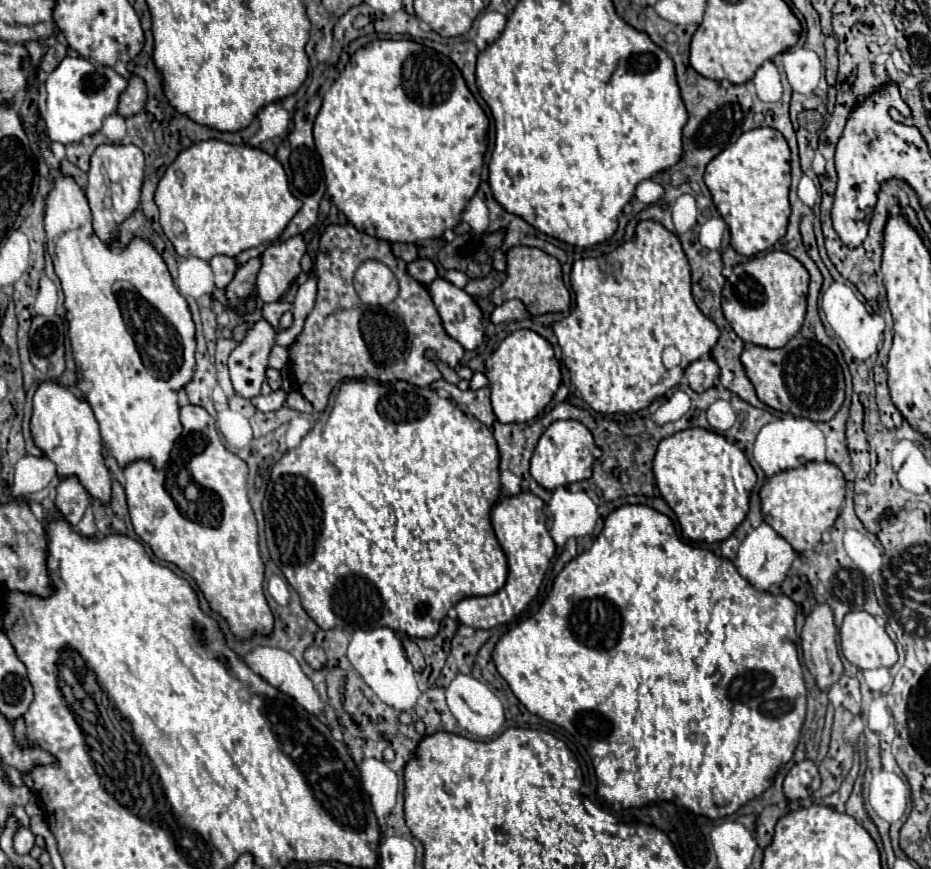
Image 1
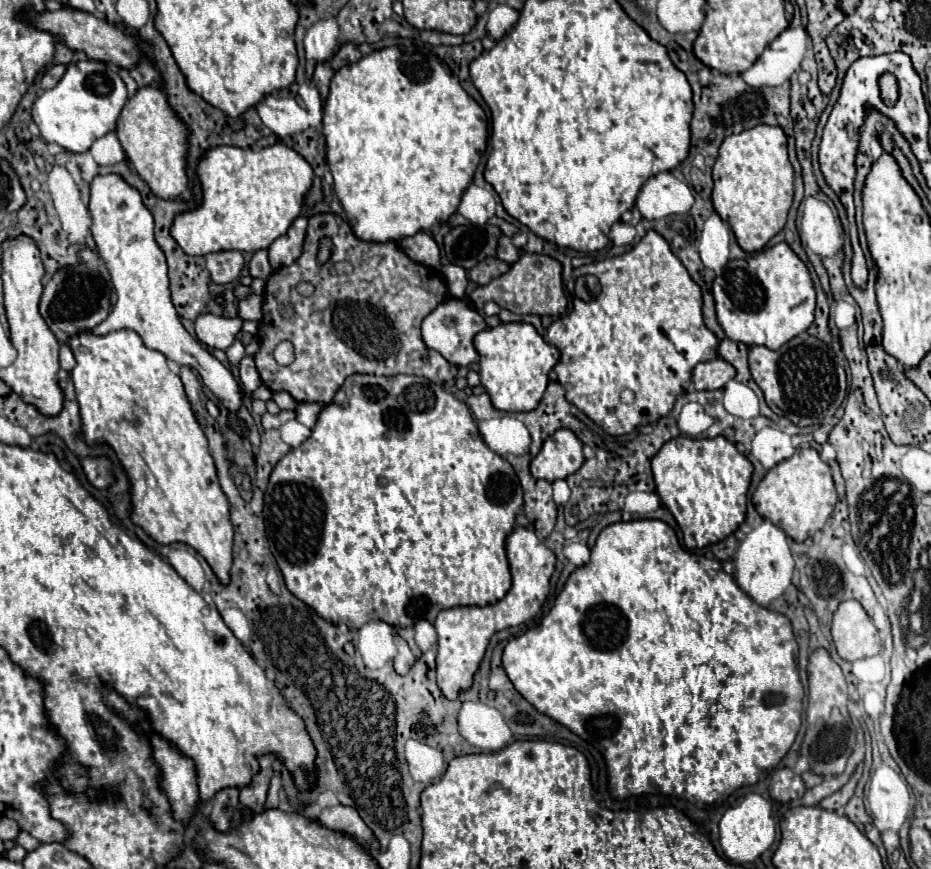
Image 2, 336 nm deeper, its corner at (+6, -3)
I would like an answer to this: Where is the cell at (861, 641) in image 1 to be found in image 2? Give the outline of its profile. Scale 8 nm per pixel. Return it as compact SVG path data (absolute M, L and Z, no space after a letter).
M846 600L836 610L832 620L832 640L838 654L848 662L876 656L882 648L876 626L856 600Z

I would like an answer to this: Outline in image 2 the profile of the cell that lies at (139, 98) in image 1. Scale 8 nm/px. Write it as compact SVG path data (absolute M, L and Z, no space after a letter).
M142 86L126 102L116 124L118 140L134 170L148 182L160 198L190 198L186 180L186 136L188 128L168 108L166 96L158 86Z

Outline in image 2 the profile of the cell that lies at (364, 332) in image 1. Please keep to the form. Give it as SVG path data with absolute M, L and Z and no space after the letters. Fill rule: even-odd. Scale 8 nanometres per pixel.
M316 214L308 220L308 232L302 256L292 264L278 268L266 284L264 292L264 318L260 322L260 350L256 352L256 368L258 374L272 392L288 392L292 398L300 404L306 402L320 402L330 404L332 396L340 388L340 384L352 376L352 374L374 374L374 376L394 376L394 374L414 374L424 376L436 384L444 384L452 380L458 372L458 366L450 364L442 354L436 350L426 350L426 344L420 336L420 324L422 320L446 298L446 282L442 274L434 268L428 268L424 264L416 264L396 248L394 242L364 242L354 236L352 228L346 220L342 220L336 214ZM322 236L330 236L334 242L334 254L324 264L316 264L316 252L318 252L318 240ZM298 282L308 282L314 286L312 296L300 296L296 292ZM284 304L292 308L294 312L290 316L284 316ZM290 340L296 350L296 358L290 366L280 366L272 352L282 342ZM428 354L428 362L422 360L422 356Z

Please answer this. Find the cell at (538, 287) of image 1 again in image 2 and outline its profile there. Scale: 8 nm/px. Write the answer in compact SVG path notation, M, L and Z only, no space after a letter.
M524 252L520 256L520 260L516 264L512 264L512 268L506 274L494 278L486 286L478 286L470 294L470 302L478 312L482 312L482 308L488 300L494 300L500 308L506 308L514 314L560 316L566 313L568 305L567 296L564 294L563 279L560 274L562 274L562 266L554 258Z

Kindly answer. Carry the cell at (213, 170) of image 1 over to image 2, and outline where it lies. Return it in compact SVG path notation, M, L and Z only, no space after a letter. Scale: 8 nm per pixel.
M274 144L262 150L244 150L236 146L216 146L202 154L196 166L202 188L202 202L194 210L178 214L172 222L170 234L188 256L206 256L212 252L258 252L268 248L276 238L286 234L294 218L298 218L304 194L312 186L314 172L310 164L284 144Z

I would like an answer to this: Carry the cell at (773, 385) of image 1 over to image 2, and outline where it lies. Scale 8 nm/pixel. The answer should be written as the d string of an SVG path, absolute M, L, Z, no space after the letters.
M806 332L798 334L778 350L752 346L748 364L752 378L762 388L772 412L792 420L792 424L800 428L818 426L830 420L846 396L846 372L838 364L834 350Z

